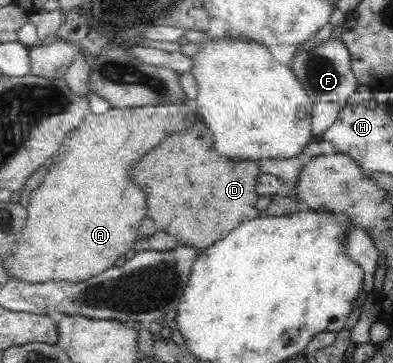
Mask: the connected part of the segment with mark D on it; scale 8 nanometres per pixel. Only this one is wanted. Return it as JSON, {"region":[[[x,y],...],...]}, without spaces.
{"region":[[[200,115],[194,126],[184,130],[184,138],[170,136],[163,140],[132,168],[130,174],[140,182],[146,194],[148,216],[170,236],[176,236],[179,245],[194,246],[200,252],[220,240],[220,236],[226,236],[244,222],[244,218],[252,220],[264,214],[256,208],[260,197],[255,189],[262,174],[260,166],[218,156]]]}

